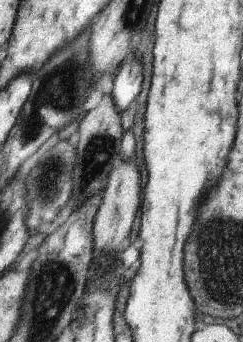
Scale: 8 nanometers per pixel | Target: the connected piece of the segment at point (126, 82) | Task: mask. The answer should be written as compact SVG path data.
M138 58L122 61L115 72L113 97L119 114L136 98L142 80L142 64Z

